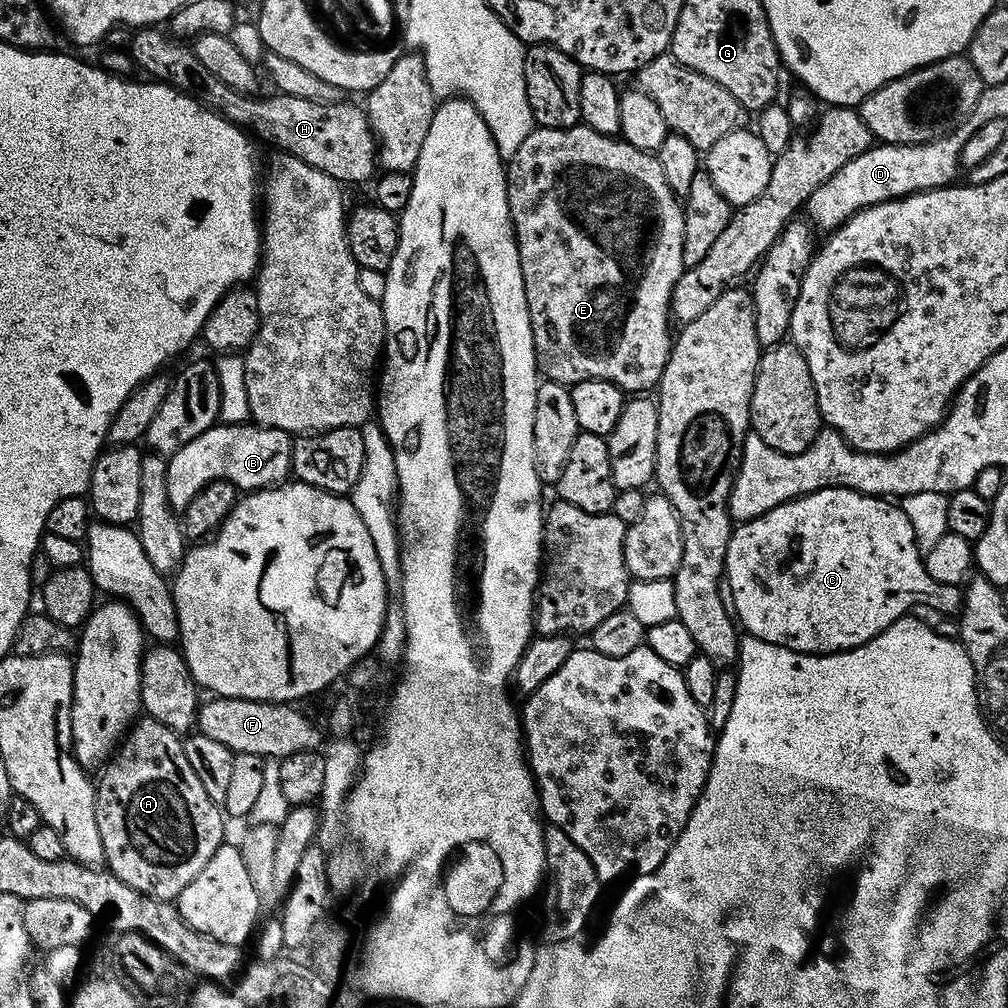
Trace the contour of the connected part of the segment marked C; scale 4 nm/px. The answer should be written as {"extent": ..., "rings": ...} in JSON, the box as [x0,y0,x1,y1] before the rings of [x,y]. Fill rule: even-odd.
{"extent":[723,488,962,652],"rings":[[[823,488],[800,496],[796,500],[787,500],[784,504],[774,506],[774,510],[766,510],[766,514],[755,516],[753,520],[737,523],[732,530],[732,537],[724,559],[723,579],[728,580],[731,593],[734,594],[735,619],[745,633],[762,642],[770,642],[774,646],[789,648],[795,652],[845,652],[851,648],[870,642],[878,634],[896,623],[912,604],[912,600],[928,600],[930,607],[941,617],[955,617],[960,611],[962,592],[955,584],[940,584],[924,568],[924,557],[916,545],[914,526],[910,526],[910,518],[900,509],[899,503],[888,498],[868,496],[864,492],[855,492],[849,488]]]}

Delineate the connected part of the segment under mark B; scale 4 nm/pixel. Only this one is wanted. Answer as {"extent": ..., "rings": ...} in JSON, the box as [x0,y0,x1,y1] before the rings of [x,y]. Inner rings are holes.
{"extent":[168,422,293,510],"rings":[[[255,422],[243,424],[215,423],[198,438],[186,442],[168,462],[168,501],[170,506],[183,510],[210,482],[225,480],[245,493],[258,488],[275,488],[285,483],[292,471],[293,433],[277,428],[267,428]]]}

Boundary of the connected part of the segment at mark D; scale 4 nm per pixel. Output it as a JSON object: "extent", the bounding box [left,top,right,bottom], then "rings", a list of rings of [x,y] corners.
{"extent":[806,126,969,230],"rings":[[[964,126],[957,127],[947,136],[937,136],[935,140],[924,140],[920,144],[885,144],[877,143],[867,148],[858,158],[850,158],[846,166],[835,172],[833,176],[826,178],[808,199],[806,205],[807,219],[817,229],[828,228],[835,230],[844,224],[849,216],[859,212],[861,208],[868,208],[872,204],[880,204],[884,200],[899,200],[902,196],[910,196],[914,192],[928,192],[931,188],[947,188],[953,183],[956,171],[961,171],[960,151],[968,137],[969,129]]]}

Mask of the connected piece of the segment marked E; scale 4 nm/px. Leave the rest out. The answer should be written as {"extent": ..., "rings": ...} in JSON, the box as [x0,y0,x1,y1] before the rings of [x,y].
{"extent":[506,122,685,394],"rings":[[[583,122],[575,124],[572,128],[545,128],[543,126],[536,126],[533,127],[532,133],[526,138],[526,142],[522,142],[522,146],[518,146],[516,153],[510,157],[510,163],[506,168],[506,175],[508,178],[508,209],[512,215],[512,231],[516,233],[516,245],[518,246],[520,265],[522,266],[522,282],[526,290],[526,306],[530,310],[530,322],[532,323],[532,337],[534,338],[537,369],[539,369],[547,379],[569,386],[582,382],[583,380],[605,380],[606,382],[614,382],[628,394],[644,394],[647,393],[644,392],[647,388],[655,389],[657,385],[659,385],[662,374],[664,373],[668,355],[672,353],[674,336],[673,333],[668,333],[670,309],[672,306],[672,291],[678,282],[678,278],[685,270],[684,263],[682,262],[684,212],[681,201],[674,194],[674,190],[670,190],[670,182],[666,182],[666,174],[662,172],[659,155],[638,150],[638,146],[632,146],[630,142],[624,140],[619,135],[607,136],[598,130],[588,127],[588,125]]]}

